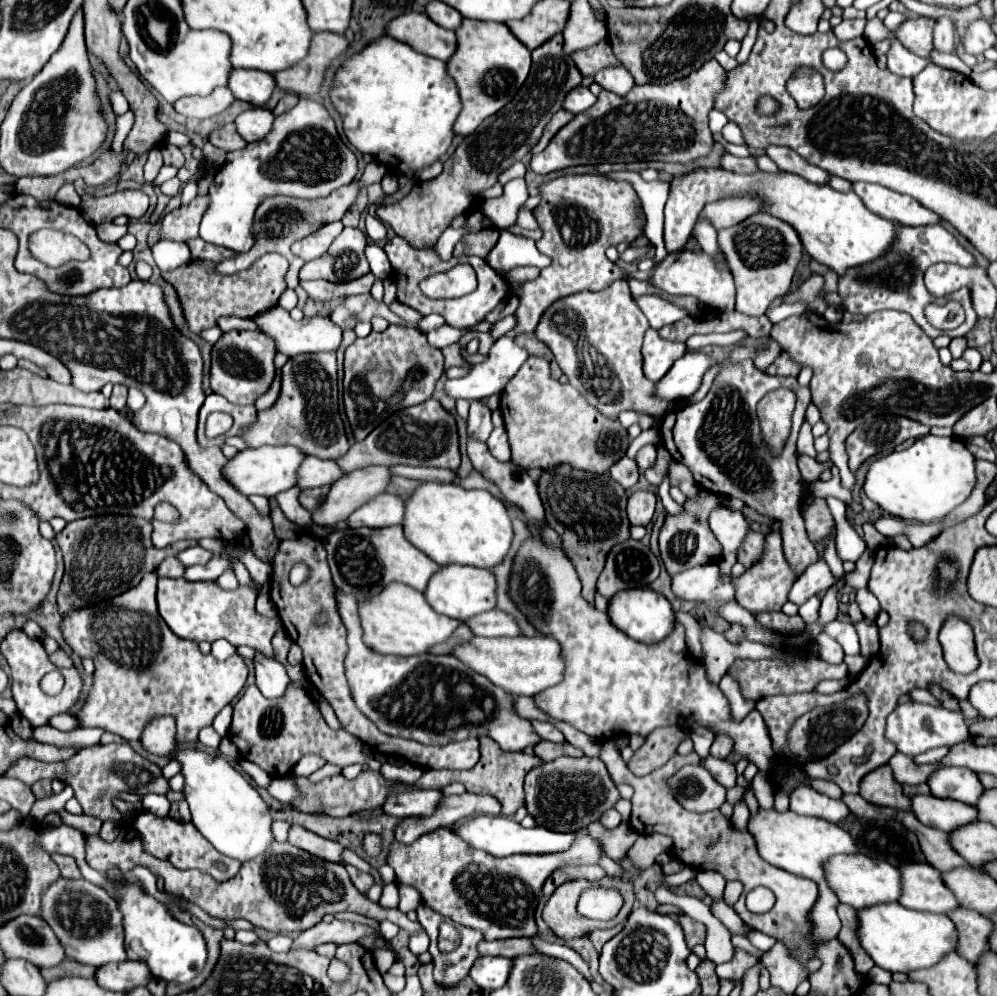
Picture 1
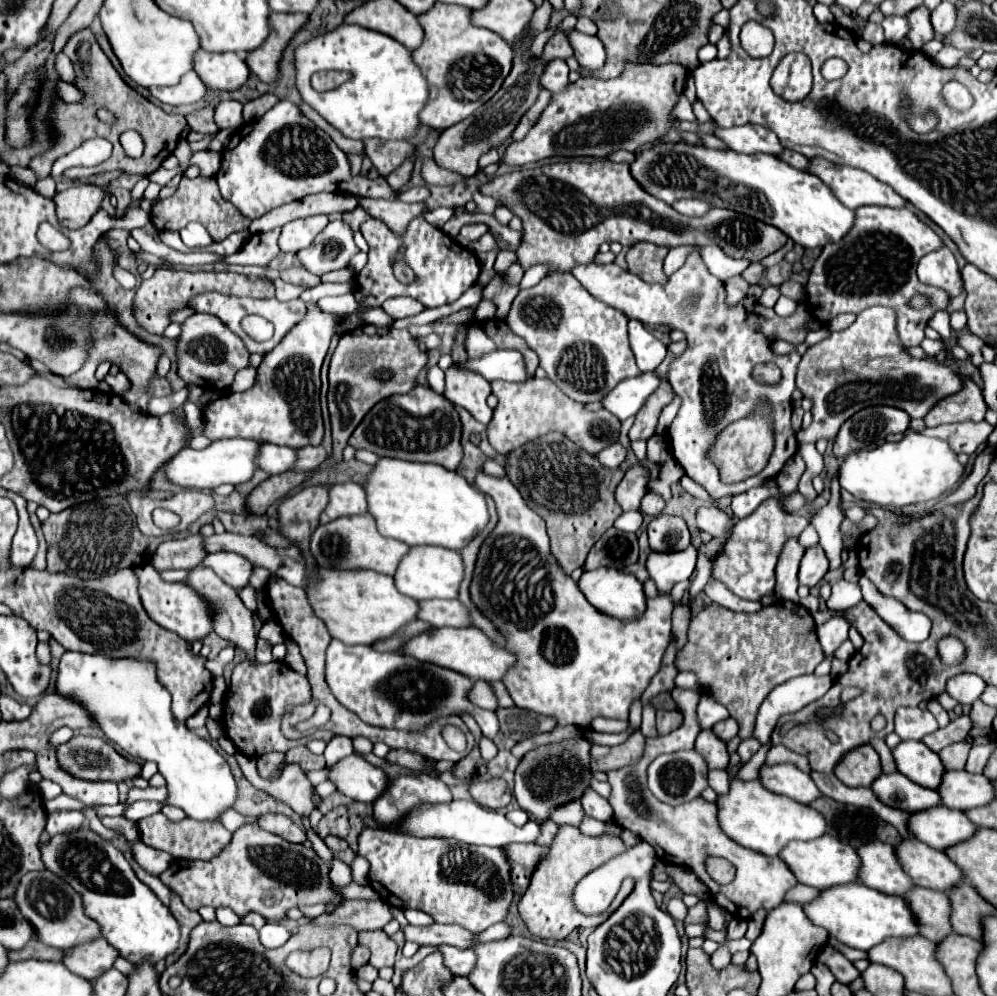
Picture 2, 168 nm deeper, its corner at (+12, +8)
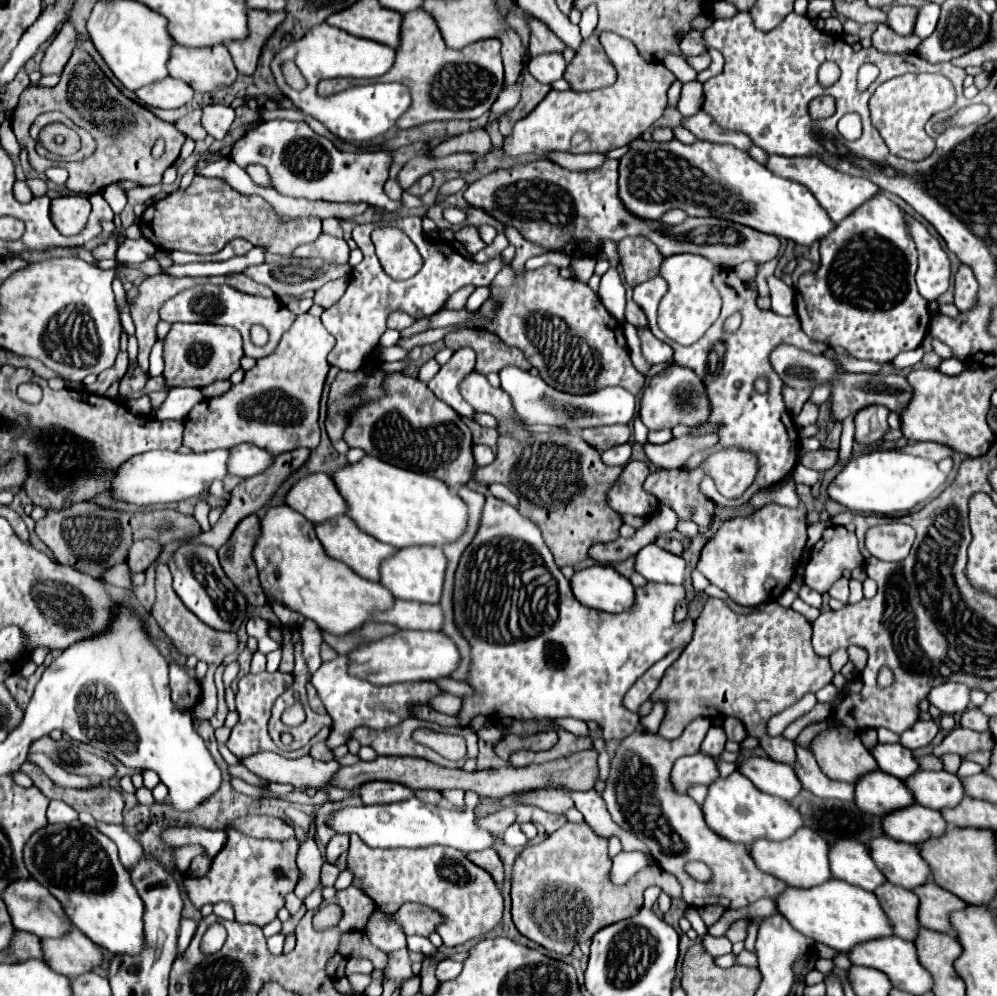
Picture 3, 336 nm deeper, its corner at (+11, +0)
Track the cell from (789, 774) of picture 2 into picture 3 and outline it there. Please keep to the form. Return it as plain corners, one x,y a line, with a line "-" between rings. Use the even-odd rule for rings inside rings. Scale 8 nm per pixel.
748,758
738,768
744,776
748,776
754,786
766,794
778,796
782,800
794,800
798,792
802,792
802,784
792,766
774,762
770,758

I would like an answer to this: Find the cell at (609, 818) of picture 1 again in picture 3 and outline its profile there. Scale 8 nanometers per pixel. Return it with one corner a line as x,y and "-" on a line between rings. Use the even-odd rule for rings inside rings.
596,790
572,792
572,800
574,800
576,808
584,814
586,824
590,824
590,828
596,834
600,834
600,836
614,836
616,834
618,824
614,824
614,820
610,818
606,804

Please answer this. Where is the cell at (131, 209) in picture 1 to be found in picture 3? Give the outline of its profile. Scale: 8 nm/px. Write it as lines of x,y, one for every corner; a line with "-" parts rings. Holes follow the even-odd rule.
60,196
52,200
50,216
62,236
76,236
86,228
90,202
86,196

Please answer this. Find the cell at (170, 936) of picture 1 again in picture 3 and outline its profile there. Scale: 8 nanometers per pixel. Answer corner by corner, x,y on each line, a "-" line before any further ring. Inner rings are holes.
74,820
74,822
70,822
70,824
48,824
46,828
34,832
34,836
26,842
26,846
24,846
24,864
26,864
26,868
30,870
32,878
36,878
42,886
46,886
46,888
62,902
62,906
64,906
68,918
72,920
72,924
74,924
78,930
82,930
92,942
96,942
98,946
106,948
106,950
112,952
112,954
134,954
134,956
136,956
136,954
144,948
144,920
142,920
142,916
144,916
144,908
146,908
146,906
142,904
142,898
138,896
138,892
134,892
134,884
130,884
130,872
122,866
122,862
120,862
120,858
118,858
116,844
114,844
108,836
100,834
96,828
84,826
84,824
78,822
78,820

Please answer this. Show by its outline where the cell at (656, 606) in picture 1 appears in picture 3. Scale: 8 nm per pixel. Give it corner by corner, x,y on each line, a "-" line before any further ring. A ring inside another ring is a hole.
596,564
580,570
574,574
570,584
580,604
608,614
626,612
636,598
632,582
610,566

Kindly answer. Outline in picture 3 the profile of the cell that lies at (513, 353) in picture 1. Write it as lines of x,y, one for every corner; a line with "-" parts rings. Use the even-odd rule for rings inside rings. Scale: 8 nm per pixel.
506,366
500,370
500,384
512,396
514,408
518,416
526,424
552,424
566,428
570,432
580,432
590,426
606,426
606,424
628,424
636,414
636,396
626,392
620,386
602,388
600,392
588,396
572,396
566,392
558,392
550,388
540,376
532,376
530,372
518,366

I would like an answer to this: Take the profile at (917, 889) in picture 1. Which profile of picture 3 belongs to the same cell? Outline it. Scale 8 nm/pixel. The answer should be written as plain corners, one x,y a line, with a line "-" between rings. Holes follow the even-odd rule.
838,840
832,844
830,868
834,878
870,892
888,882
870,858
870,848
856,840

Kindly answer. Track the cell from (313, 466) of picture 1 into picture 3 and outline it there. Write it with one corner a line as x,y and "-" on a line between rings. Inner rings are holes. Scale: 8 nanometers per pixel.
238,444
230,448
230,462
228,472
240,478
250,478
262,474
274,462
274,456
264,448
254,448
254,444

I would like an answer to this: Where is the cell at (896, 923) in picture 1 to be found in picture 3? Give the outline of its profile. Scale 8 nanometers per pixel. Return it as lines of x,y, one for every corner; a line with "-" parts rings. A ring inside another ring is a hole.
830,880
822,886
814,886
810,890
802,888
786,888
782,896
776,900
778,910
788,922
802,932
804,936
822,942
834,950
850,952
854,946
894,936
894,928
886,912
882,910
874,892
866,892
858,886
846,884
842,880

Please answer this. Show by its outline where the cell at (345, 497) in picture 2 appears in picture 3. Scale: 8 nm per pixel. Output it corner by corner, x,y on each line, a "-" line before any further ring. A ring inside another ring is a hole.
328,474
302,478
286,496
286,504
302,512
310,522
322,524
334,516
346,516
348,506

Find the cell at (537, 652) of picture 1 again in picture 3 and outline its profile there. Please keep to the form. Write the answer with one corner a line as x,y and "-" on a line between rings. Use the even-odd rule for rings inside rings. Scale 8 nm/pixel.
402,630
390,638
382,638
374,644
368,644
366,648
354,650
348,658
352,674
370,680
372,684
378,686
408,680
450,678
460,664
460,652
444,632
416,632
416,630

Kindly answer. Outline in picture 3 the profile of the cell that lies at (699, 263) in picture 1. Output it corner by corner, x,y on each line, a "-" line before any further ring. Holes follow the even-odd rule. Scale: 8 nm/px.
674,254
664,258
660,276
668,282
668,294
659,304
657,323
670,340
690,346
700,340
700,336
714,324
722,306
718,290
712,286
716,272
720,272
720,266
698,254

